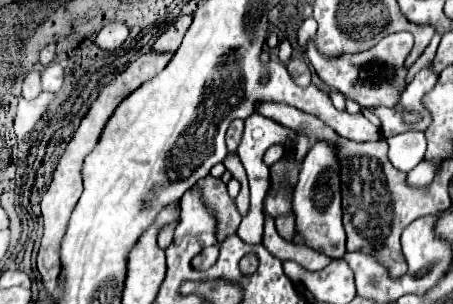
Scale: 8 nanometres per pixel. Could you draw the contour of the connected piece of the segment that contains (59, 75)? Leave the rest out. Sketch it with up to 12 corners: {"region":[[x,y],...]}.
{"region":[[50,64],[42,72],[42,88],[58,92],[64,84],[64,68]]}

